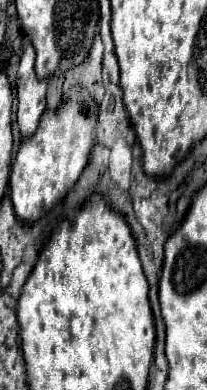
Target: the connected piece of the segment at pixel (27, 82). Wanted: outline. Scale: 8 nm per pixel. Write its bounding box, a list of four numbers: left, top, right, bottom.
[17,46,47,136]

